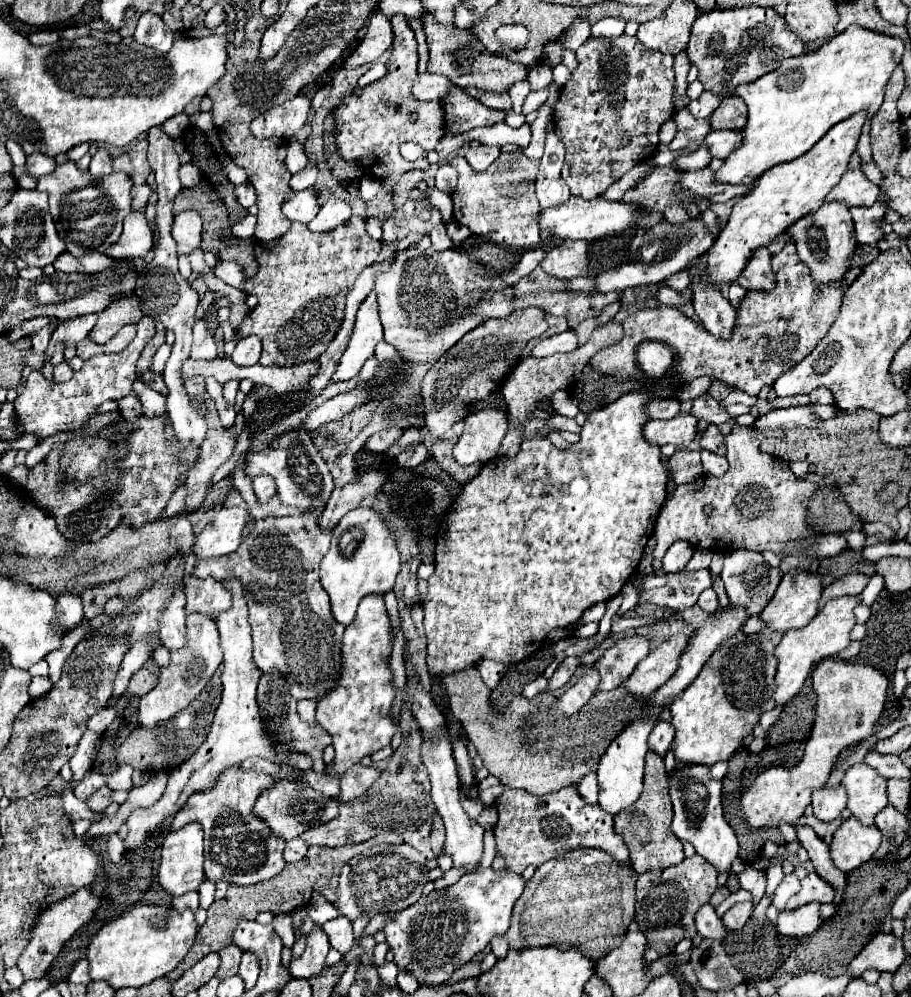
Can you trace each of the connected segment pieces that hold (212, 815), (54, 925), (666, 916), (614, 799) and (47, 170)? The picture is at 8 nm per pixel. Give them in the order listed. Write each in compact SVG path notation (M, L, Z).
M238 766L228 768L218 784L208 792L198 792L190 798L184 808L174 816L172 828L180 828L188 822L200 822L206 834L206 848L204 848L204 870L210 882L232 882L240 886L248 886L252 882L262 882L274 878L280 870L284 870L286 862L282 858L284 840L272 836L272 832L252 814L252 806L262 790L270 788L274 778L264 772L242 770Z
M82 888L78 890L76 894L72 894L70 898L66 898L66 902L58 902L54 904L52 908L48 908L46 912L40 914L36 926L34 926L34 932L32 932L32 938L26 946L26 950L22 952L20 960L18 960L18 968L24 976L24 980L34 980L34 978L42 978L46 974L46 970L50 968L52 960L58 956L58 952L62 950L64 942L72 938L72 934L84 924L88 922L96 908L100 906L100 898L96 898L90 888Z
M694 854L692 858L684 858L680 864L664 868L664 870L650 870L640 874L636 880L636 920L650 938L650 946L646 948L646 962L654 962L666 954L674 952L674 946L682 938L694 938L694 912L700 904L706 904L714 890L718 870L708 864L702 856Z
M638 720L638 724L630 724L614 744L610 744L606 756L598 766L598 786L600 786L600 806L604 812L616 816L620 810L632 806L642 794L642 776L644 776L644 758L648 752L648 734L654 728L654 720Z
M34 152L34 154L28 156L26 166L28 166L28 172L30 172L32 176L40 178L40 176L52 174L58 164L56 164L56 160L54 160L52 156L46 156L46 154L42 154L42 152Z

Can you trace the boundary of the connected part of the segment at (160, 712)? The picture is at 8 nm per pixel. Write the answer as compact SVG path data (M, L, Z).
M188 614L188 644L172 654L172 664L168 668L160 668L160 682L154 690L142 696L138 722L142 728L156 728L160 722L174 718L180 710L184 710L208 684L218 666L222 664L222 648L220 634L216 622L210 616Z

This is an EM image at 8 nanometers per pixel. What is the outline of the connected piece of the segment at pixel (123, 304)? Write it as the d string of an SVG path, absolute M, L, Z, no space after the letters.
M126 296L122 300L114 300L114 304L110 308L106 308L106 312L100 312L100 318L90 332L90 338L98 344L106 344L114 334L118 334L118 330L122 326L140 322L142 316L144 316L144 312L140 310L136 296Z

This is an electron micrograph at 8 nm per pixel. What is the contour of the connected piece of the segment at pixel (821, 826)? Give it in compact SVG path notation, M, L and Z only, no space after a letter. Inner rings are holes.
M800 816L792 826L800 826L800 824L804 824L804 826L812 826L812 830L818 834L818 838L820 840L824 840L826 844L830 844L830 840L832 840L832 834L836 832L836 828L842 824L844 820L842 818L836 818L836 820L832 820L832 822L822 822L822 820L816 820L814 816Z

